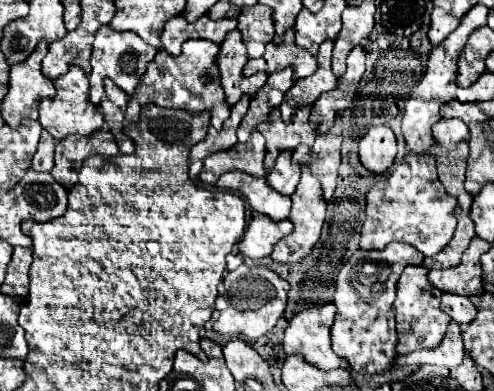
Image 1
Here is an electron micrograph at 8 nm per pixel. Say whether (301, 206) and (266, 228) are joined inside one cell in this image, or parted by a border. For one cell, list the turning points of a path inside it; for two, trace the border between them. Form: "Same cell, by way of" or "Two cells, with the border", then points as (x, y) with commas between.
Two cells, with the border (270, 256), (270, 253), (272, 253), (274, 247), (284, 237), (290, 235), (290, 233), (292, 233), (293, 231), (292, 222), (288, 218)

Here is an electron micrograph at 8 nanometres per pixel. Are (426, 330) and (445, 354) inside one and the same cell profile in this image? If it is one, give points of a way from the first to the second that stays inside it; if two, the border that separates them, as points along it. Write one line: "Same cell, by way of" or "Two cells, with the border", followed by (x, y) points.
Two cells, with the border (397, 356), (407, 356), (408, 353), (419, 350), (436, 349), (436, 347), (442, 344), (451, 320)

